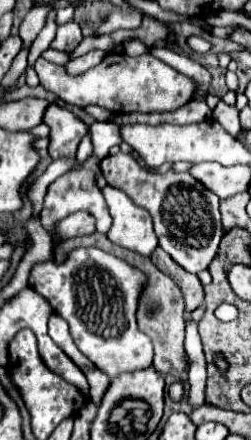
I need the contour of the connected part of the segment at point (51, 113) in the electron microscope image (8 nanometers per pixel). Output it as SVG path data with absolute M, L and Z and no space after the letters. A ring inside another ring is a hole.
M51 103L43 115L43 123L49 125L49 155L53 159L73 159L77 145L87 133L87 125L79 121L71 111Z

